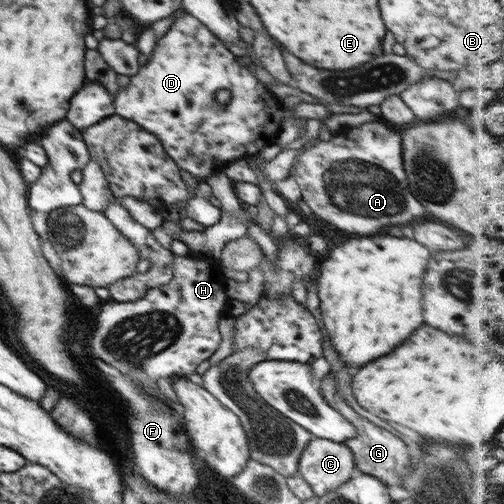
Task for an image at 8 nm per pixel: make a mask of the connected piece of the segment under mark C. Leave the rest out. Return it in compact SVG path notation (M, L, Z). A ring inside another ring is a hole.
M313 437L302 451L298 466L298 474L319 497L342 487L356 472L350 448L318 437Z

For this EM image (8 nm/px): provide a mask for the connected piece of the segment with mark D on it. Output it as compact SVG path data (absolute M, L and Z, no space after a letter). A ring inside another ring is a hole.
M186 12L174 19L167 33L155 44L149 61L138 70L135 77L129 78L129 85L114 98L118 116L134 121L142 129L154 134L185 176L200 180L204 185L210 175L218 174L224 167L240 159L248 162L265 146L277 142L283 121L283 105L248 67L238 62L238 57L226 49L201 20ZM219 90L230 93L231 100L226 104L213 99L214 93Z

